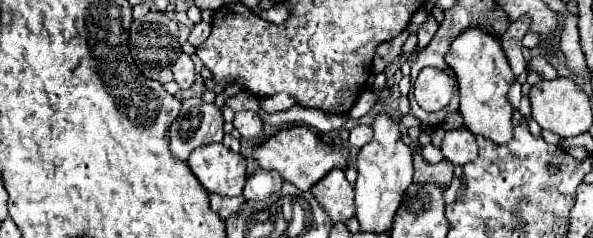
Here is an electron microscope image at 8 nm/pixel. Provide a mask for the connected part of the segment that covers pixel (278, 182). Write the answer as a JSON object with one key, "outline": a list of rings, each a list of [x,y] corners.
{"outline":[[[255,169],[253,173],[247,175],[245,187],[243,187],[243,197],[245,201],[261,201],[267,199],[271,193],[279,191],[283,185],[281,175],[277,175],[275,171],[263,171],[263,169]]]}

